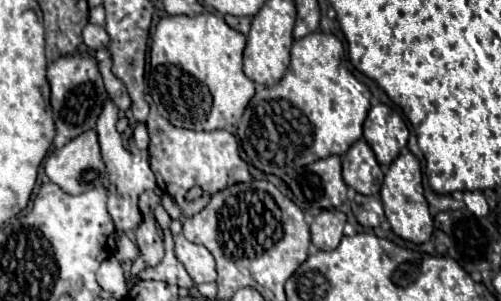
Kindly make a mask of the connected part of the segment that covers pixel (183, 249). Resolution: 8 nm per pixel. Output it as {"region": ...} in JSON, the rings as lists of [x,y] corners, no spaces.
{"region":[[[179,233],[175,237],[175,255],[185,265],[189,277],[197,285],[207,283],[207,281],[215,281],[215,277],[217,277],[215,259],[213,259],[213,255],[211,255],[211,251],[207,247],[195,245],[195,243],[187,241],[183,237],[183,233]]]}

